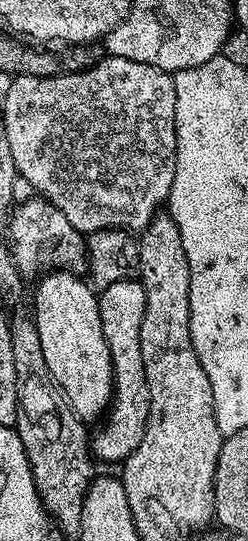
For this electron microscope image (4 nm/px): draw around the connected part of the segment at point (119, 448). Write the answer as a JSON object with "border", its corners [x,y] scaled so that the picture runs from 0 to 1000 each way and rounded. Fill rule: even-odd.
{"border":[[[520,514],[468,525],[435,525],[435,532],[395,543],[395,567],[419,628],[435,628],[452,658],[460,732],[435,752],[435,771],[407,782],[411,795],[387,797],[383,802],[375,797],[371,839],[399,856],[492,858],[516,843],[532,843],[532,835],[548,835],[548,828],[565,828],[565,813],[581,813],[605,767],[597,702],[581,695],[581,658],[565,652],[565,603],[581,599],[589,575],[569,519]]]}

